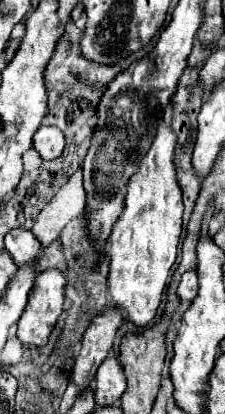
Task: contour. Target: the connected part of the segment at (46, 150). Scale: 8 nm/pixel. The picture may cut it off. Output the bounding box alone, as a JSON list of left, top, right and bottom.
[34,124,64,160]

